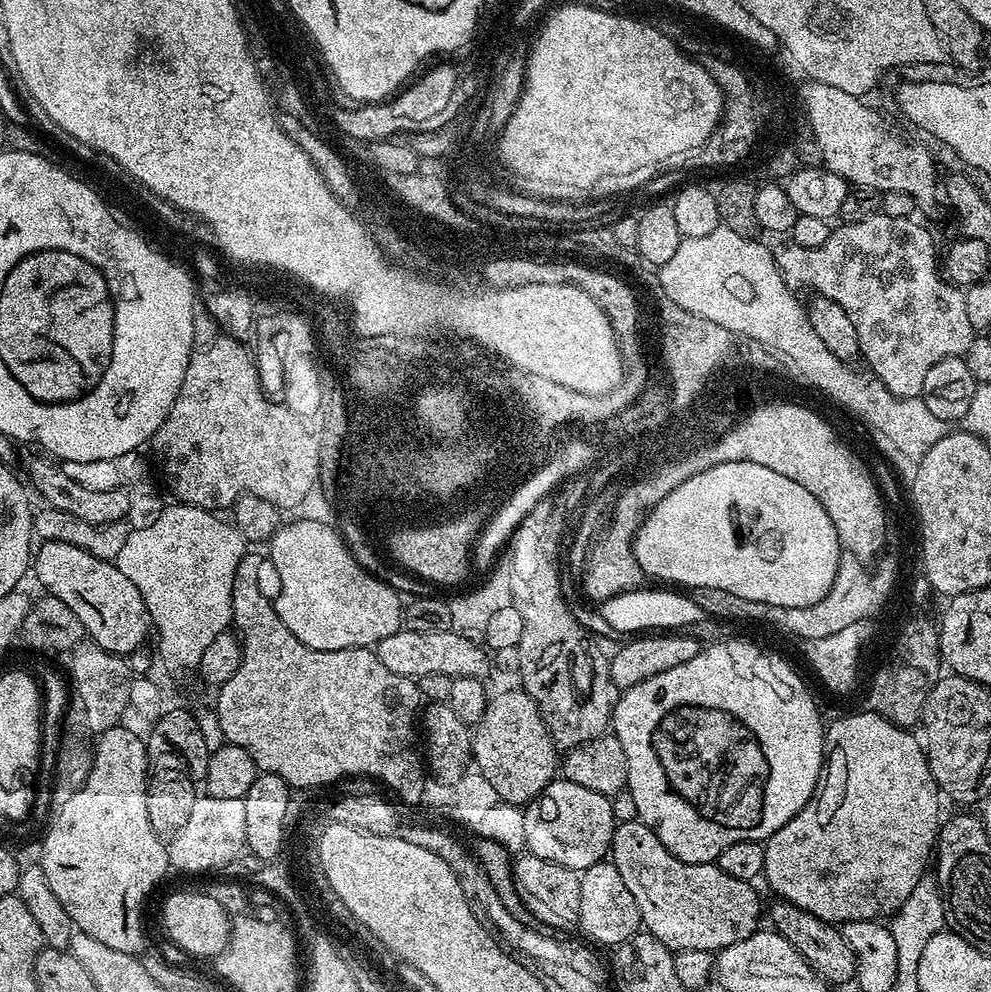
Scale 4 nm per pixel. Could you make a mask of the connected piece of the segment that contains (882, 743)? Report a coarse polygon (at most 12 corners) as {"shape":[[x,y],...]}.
{"shape":[[829,723],[763,883],[828,924],[926,875],[942,793],[913,733]]}

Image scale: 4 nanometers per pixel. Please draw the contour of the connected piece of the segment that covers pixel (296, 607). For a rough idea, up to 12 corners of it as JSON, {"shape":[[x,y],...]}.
{"shape":[[331,523],[272,536],[276,613],[314,650],[372,648],[405,605]]}

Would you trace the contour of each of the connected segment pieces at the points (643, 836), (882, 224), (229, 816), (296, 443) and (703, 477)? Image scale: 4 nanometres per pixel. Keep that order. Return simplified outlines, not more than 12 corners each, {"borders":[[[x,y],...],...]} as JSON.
{"borders":[[[639,819],[610,863],[673,953],[718,954],[758,930],[760,896],[682,862]],[[877,211],[774,255],[838,302],[890,394],[974,330],[916,218]],[[197,795],[167,841],[180,872],[212,872],[246,848],[246,806]],[[246,344],[193,351],[150,441],[179,503],[305,503],[316,436]],[[754,462],[683,482],[645,577],[812,607],[842,555],[806,486]]]}

